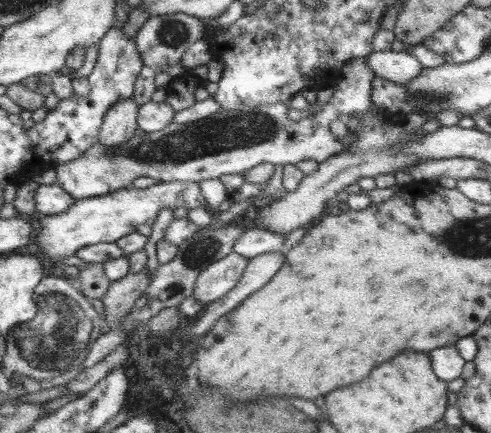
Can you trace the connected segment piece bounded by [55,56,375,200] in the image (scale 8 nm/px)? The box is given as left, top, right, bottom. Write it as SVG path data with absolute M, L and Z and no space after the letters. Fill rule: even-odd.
M368 56L347 60L341 68L341 77L334 84L336 90L330 100L320 111L315 111L310 117L294 121L288 117L289 105L275 103L258 107L240 107L234 110L218 109L218 112L208 118L190 122L190 124L166 125L162 130L134 134L130 140L118 144L118 148L104 148L102 142L97 142L76 160L68 160L55 168L57 185L70 194L74 200L89 199L102 196L109 192L126 187L132 187L134 179L141 176L153 178L156 182L184 181L197 183L207 178L219 179L226 174L241 174L257 164L268 162L273 165L296 164L302 160L316 160L322 163L330 156L339 156L350 150L349 144L343 144L330 131L330 124L338 120L342 114L356 115L358 112L370 110L372 81L375 74L368 66Z

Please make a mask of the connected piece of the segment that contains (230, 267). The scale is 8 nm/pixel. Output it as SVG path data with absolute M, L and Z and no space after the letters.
M234 251L216 259L198 275L192 297L205 306L222 298L238 284L248 262L249 259Z

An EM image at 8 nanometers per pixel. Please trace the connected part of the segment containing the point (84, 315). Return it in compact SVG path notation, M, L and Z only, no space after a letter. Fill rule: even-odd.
M49 272L35 288L36 316L30 322L18 322L6 336L6 354L2 366L34 380L52 380L80 366L91 344L100 336L102 314L97 303L87 299L69 279Z

